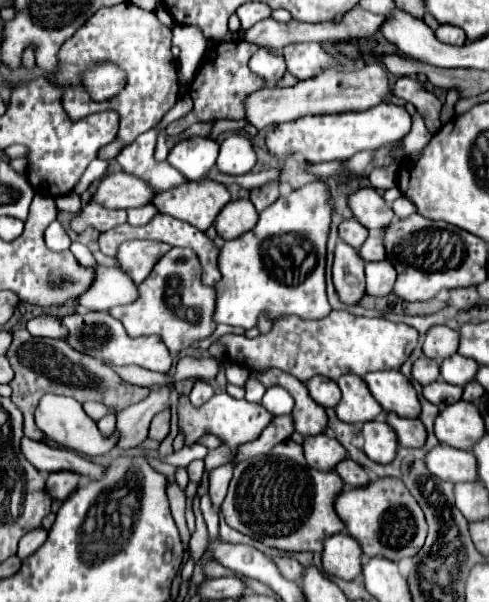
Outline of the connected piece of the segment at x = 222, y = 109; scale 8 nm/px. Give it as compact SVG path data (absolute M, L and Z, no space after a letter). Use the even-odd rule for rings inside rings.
M228 41L228 43L214 43L210 47L206 63L198 69L194 81L190 83L190 95L194 101L194 109L170 123L166 127L166 135L180 135L188 125L196 121L216 121L216 119L244 119L244 99L252 93L264 87L260 83L260 75L252 73L248 67L248 59L256 53L256 45L244 43L244 41Z

